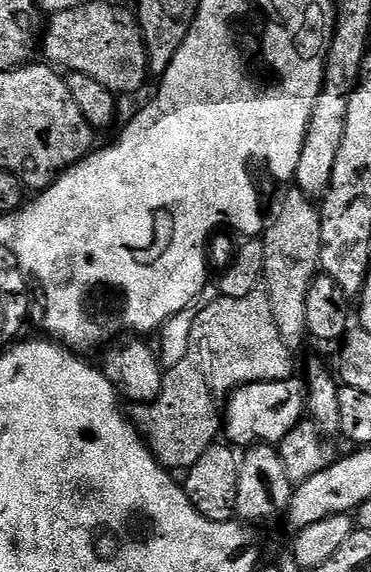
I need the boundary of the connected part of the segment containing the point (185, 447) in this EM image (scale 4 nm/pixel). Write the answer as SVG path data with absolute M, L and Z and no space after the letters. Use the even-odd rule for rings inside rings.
M254 293L245 298L217 297L215 301L202 307L200 311L195 311L186 356L182 356L178 364L163 371L161 391L155 400L147 404L133 405L132 411L129 409L126 414L156 461L172 472L187 471L208 447L217 441L222 430L222 400L227 399L231 391L246 382L282 380L291 378L294 374L293 351L289 350L282 336L278 336L278 328L272 322L267 297Z

